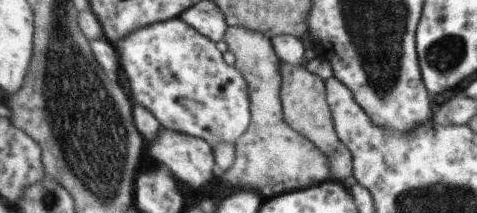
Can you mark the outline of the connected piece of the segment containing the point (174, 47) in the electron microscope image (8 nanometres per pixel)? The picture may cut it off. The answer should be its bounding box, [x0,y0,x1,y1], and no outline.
[116,17,252,146]

